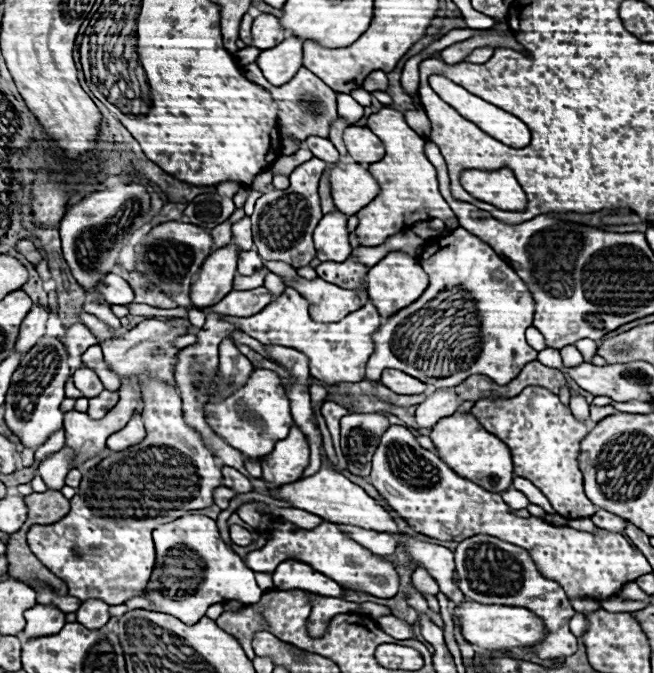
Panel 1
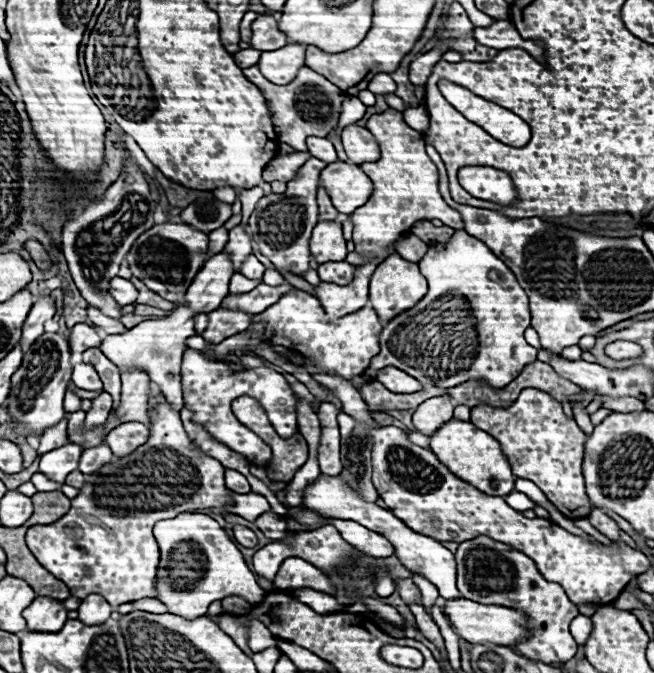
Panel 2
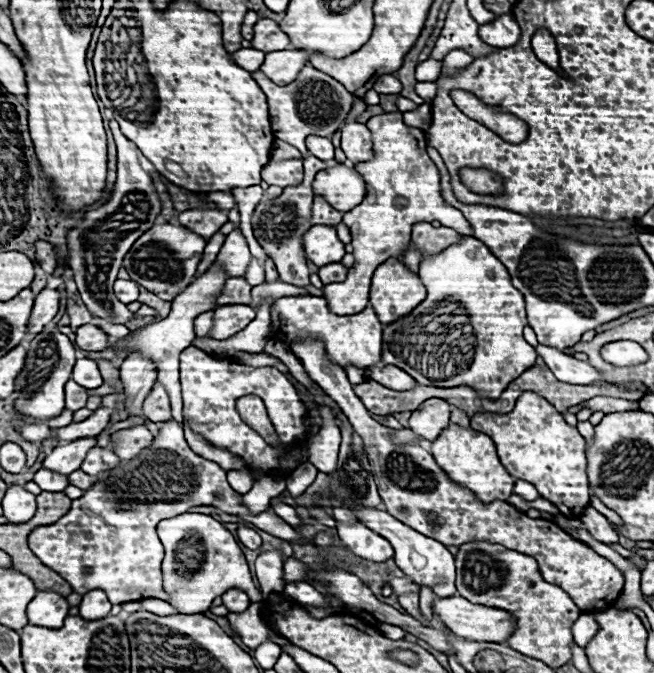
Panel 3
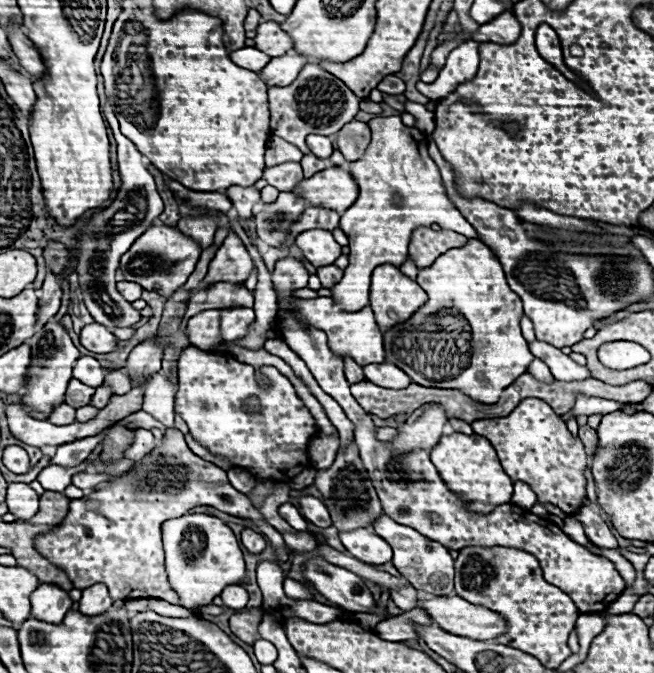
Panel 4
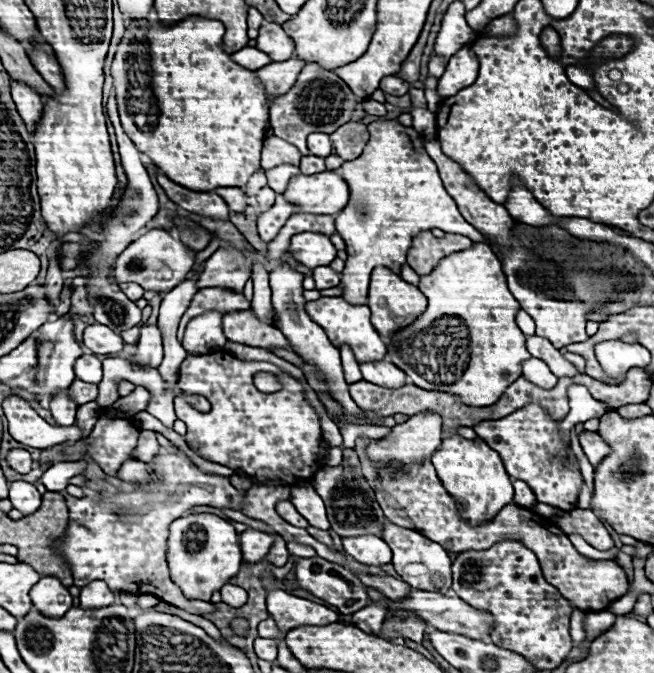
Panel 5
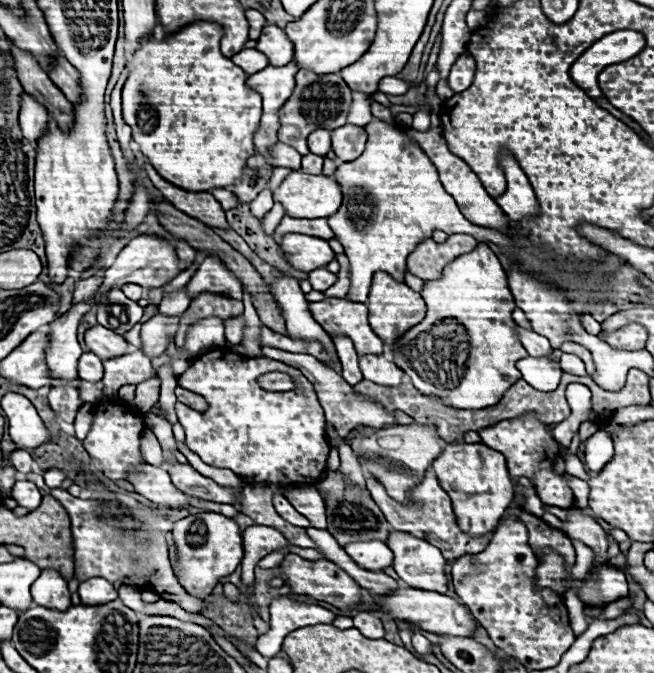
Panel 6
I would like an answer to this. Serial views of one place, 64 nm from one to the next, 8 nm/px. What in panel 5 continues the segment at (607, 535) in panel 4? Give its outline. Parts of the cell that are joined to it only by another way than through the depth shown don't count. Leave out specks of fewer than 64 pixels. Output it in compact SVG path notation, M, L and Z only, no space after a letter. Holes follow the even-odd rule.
M576 508L576 510L566 512L564 516L554 516L551 520L566 534L572 534L572 532L582 534L584 540L598 550L610 550L616 546L612 536L608 534L606 526L602 524L602 520L590 508L586 508L586 510Z

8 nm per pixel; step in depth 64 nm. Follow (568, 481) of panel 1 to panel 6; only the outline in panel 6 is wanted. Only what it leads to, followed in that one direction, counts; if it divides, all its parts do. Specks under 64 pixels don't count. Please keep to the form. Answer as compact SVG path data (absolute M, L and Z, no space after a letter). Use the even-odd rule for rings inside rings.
M526 414L526 416L518 416L518 418L500 420L498 424L490 426L490 428L482 428L478 434L486 446L504 454L510 476L526 476L534 482L536 494L544 504L558 506L558 508L572 508L574 492L568 484L568 478L566 478L566 474L554 472L554 462L556 462L560 448L552 436L552 428L554 428L552 424L544 424L536 416Z

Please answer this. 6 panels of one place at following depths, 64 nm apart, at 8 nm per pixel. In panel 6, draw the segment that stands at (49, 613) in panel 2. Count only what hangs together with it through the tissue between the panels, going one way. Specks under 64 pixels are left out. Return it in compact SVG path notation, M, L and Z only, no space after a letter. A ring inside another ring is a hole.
M42 570L40 578L32 584L32 598L38 606L64 612L72 606L66 580L52 570Z

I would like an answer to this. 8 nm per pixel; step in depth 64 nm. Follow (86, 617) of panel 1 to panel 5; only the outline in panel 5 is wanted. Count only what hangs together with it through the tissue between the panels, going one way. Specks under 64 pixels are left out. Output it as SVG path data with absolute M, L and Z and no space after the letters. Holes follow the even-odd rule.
M94 580L92 584L84 586L80 592L80 608L86 608L86 610L98 610L98 608L112 606L114 600L116 596L112 596L110 588L100 580Z

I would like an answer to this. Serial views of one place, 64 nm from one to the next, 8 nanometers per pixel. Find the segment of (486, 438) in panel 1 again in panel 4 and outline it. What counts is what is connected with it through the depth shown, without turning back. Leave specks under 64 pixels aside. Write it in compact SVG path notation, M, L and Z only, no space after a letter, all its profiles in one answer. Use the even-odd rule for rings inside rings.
M462 432L442 436L440 442L432 448L430 456L436 468L440 468L444 482L450 488L454 488L454 492L460 492L464 500L468 500L468 508L472 508L472 512L490 512L494 504L510 502L512 480L502 470L496 450L492 448L492 444L488 444L488 440L484 440L484 436L480 434L466 436Z

